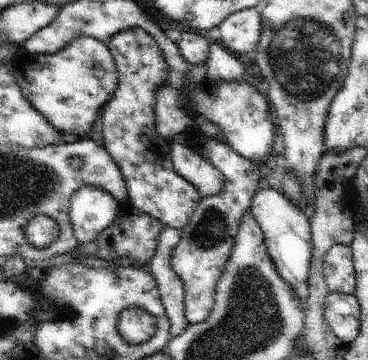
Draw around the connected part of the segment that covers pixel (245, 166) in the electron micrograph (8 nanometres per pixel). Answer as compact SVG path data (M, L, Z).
M195 127L185 130L188 135L186 147L207 160L221 172L224 188L218 195L205 197L199 202L189 223L182 229L181 241L173 250L171 267L184 285L184 312L189 323L203 323L214 306L216 287L229 263L241 220L250 210L253 198L258 194L263 169L242 158L219 137L205 137Z

